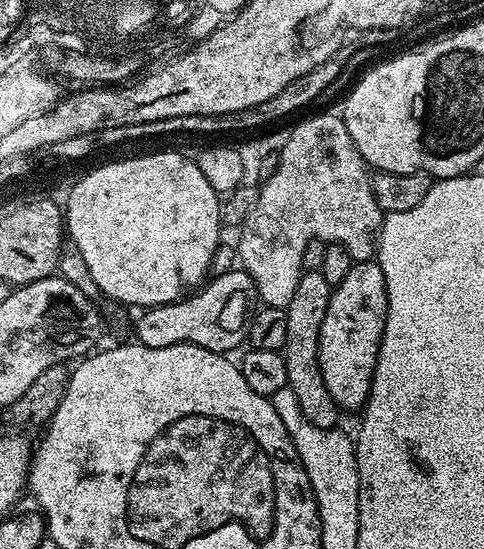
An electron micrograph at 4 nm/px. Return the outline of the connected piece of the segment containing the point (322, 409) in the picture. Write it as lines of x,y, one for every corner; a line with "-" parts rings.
303,271
296,282
296,290
292,290
292,298
285,308
288,318
288,338
284,355
288,378
286,387
296,394
300,402
300,410
304,410
304,418
312,422
312,426
321,428
333,428
339,423
340,409
338,403
328,394
328,386
324,386
324,378
320,374
320,362
318,361
318,339
320,338
320,326
324,326
324,314
328,314
328,302
332,286
324,282
324,274

